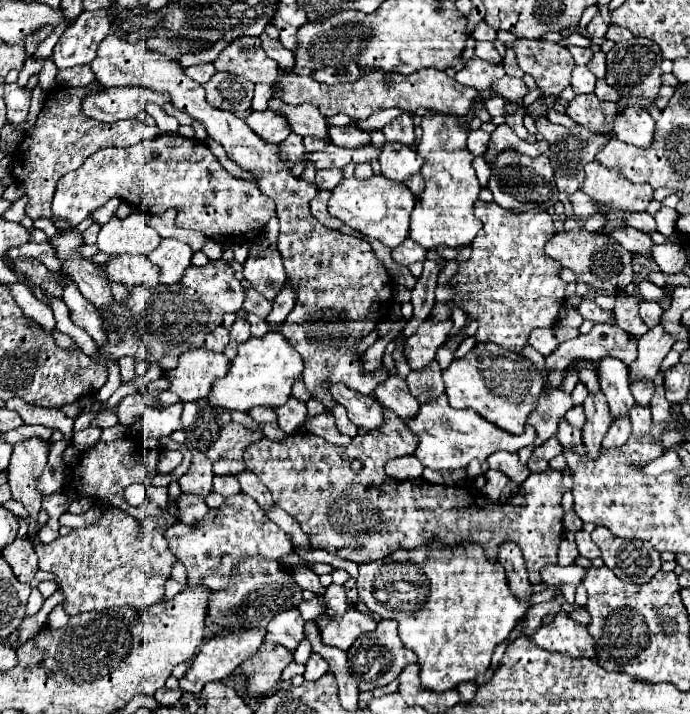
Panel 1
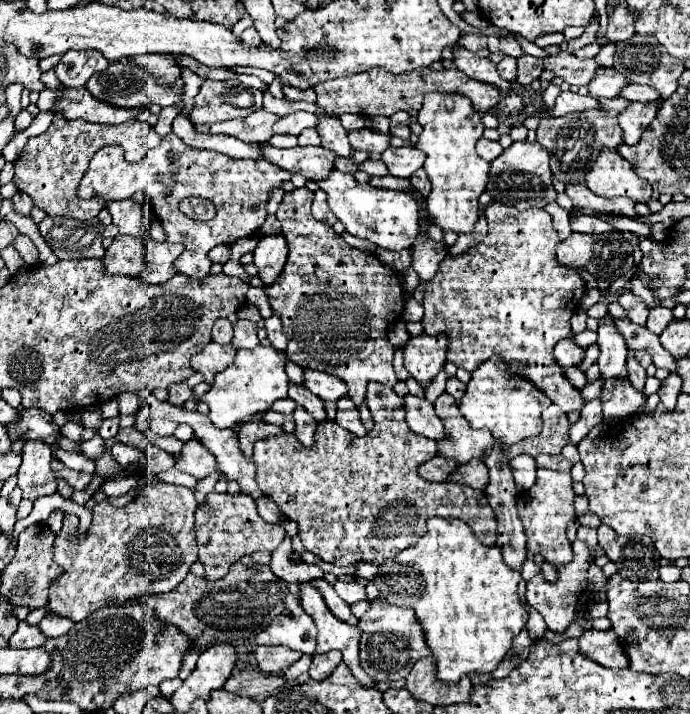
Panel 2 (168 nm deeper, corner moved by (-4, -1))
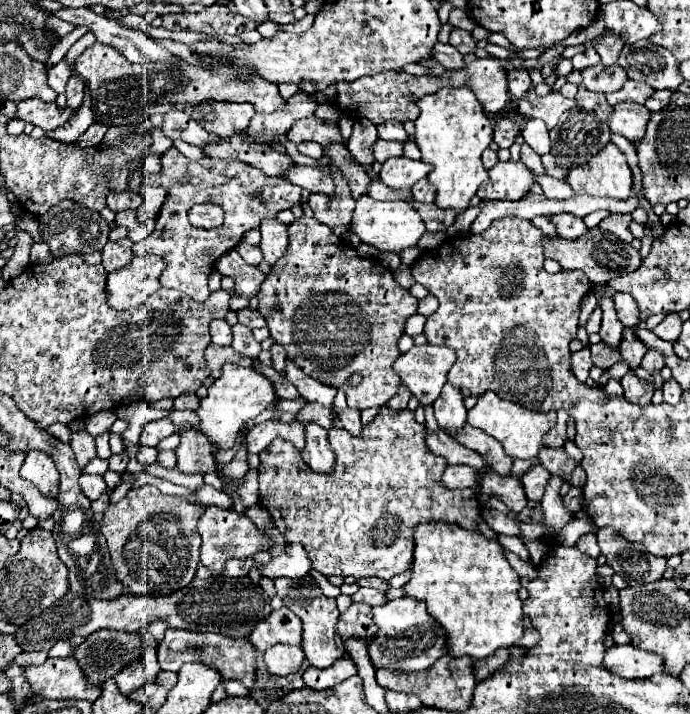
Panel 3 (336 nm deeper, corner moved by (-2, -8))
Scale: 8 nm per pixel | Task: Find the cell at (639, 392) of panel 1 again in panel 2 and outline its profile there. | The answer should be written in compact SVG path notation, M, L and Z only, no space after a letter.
M629 351L629 355L627 355L627 373L629 373L629 379L631 379L633 387L635 387L637 391L643 391L647 375L645 375L645 369L643 369L643 367L639 365L639 361L635 359L635 351Z

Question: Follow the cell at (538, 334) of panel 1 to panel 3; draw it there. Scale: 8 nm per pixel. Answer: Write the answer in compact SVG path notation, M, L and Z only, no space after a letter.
M581 348L579 352L571 354L571 370L573 370L575 378L579 378L579 382L585 382L589 378L591 366L593 366L593 362L589 356L589 348Z

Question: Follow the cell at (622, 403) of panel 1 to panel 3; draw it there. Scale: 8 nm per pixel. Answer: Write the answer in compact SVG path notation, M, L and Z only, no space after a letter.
M601 298L599 300L599 308L603 310L603 322L601 322L601 330L599 336L601 340L609 346L609 348L619 348L619 342L623 338L623 330L625 326L619 322L613 300L611 298Z

